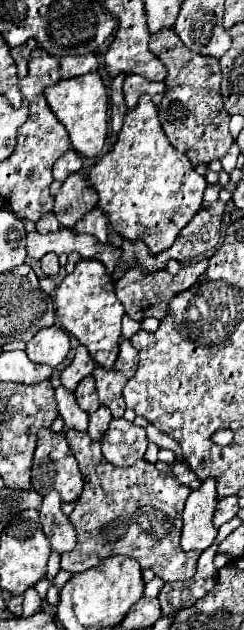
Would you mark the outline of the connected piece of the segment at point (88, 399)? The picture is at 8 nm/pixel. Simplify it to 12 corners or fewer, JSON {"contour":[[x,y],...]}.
{"contour":[[86,376],[74,396],[84,412],[98,410],[100,400],[94,378]]}

